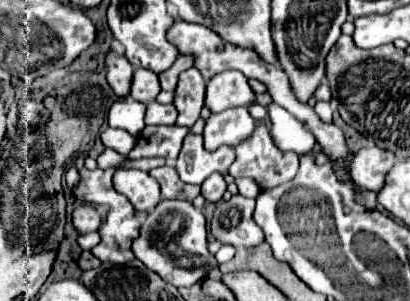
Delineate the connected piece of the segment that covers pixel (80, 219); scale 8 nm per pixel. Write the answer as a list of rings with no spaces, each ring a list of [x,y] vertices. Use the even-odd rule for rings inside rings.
[[[81,205],[73,211],[73,225],[79,233],[89,233],[89,231],[97,231],[101,225],[101,217],[95,211],[95,207],[91,205]]]

